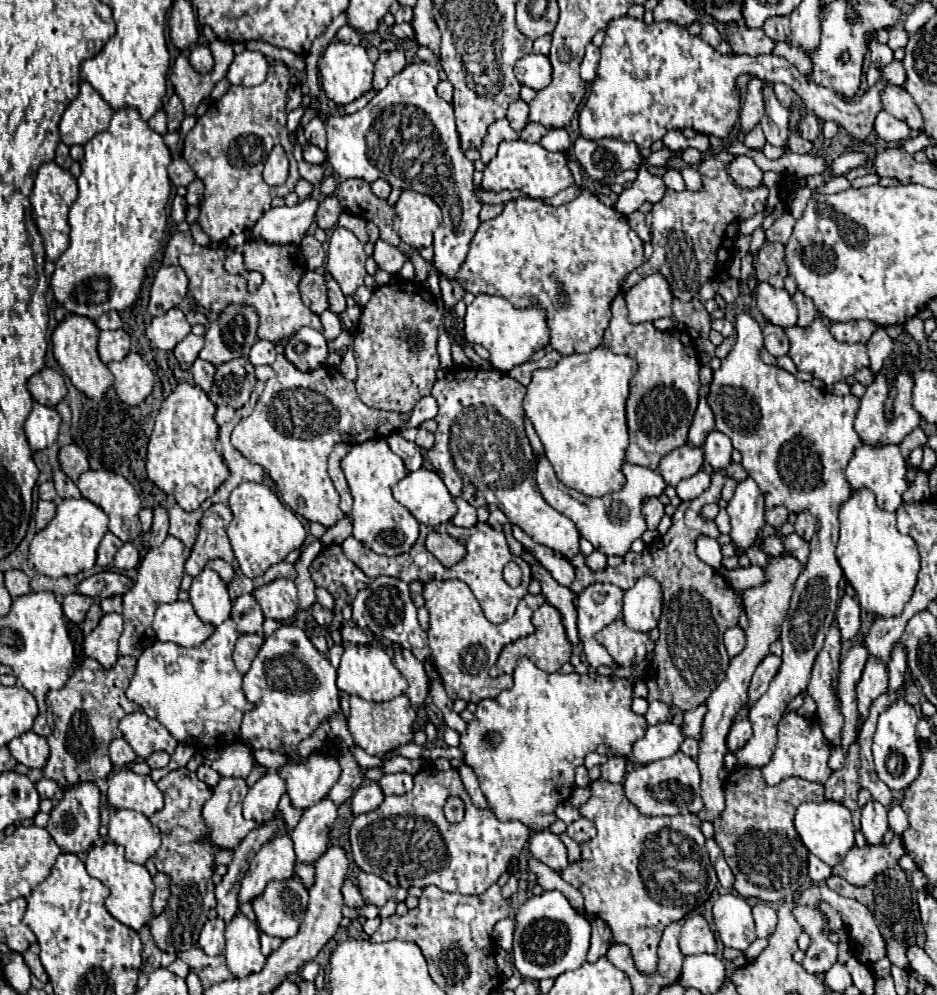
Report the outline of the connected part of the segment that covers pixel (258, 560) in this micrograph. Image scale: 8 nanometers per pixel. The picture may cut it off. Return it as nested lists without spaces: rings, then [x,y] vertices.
[[[250,481],[238,485],[230,495],[230,509],[234,519],[228,525],[228,537],[242,573],[250,579],[266,573],[270,565],[284,561],[284,557],[292,549],[300,549],[306,539],[306,529],[300,519],[266,485]]]

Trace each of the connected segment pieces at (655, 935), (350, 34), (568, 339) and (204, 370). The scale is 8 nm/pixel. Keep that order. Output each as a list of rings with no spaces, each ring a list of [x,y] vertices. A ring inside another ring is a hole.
[[[596,779],[590,783],[592,797],[588,803],[580,807],[580,815],[594,819],[598,825],[598,835],[594,841],[588,841],[582,845],[582,859],[576,863],[570,863],[568,869],[562,875],[564,881],[570,885],[578,887],[586,899],[586,911],[594,917],[604,919],[612,933],[614,933],[614,943],[624,943],[632,949],[636,969],[642,973],[652,973],[656,971],[656,949],[662,937],[662,931],[666,925],[672,921],[680,921],[686,913],[690,913],[696,907],[696,893],[684,895],[674,893],[668,895],[668,901],[662,905],[658,899],[654,899],[638,873],[638,861],[642,857],[642,845],[648,835],[658,833],[660,829],[674,829],[682,835],[688,835],[694,839],[697,845],[705,844],[705,837],[700,829],[702,821],[692,815],[678,815],[678,817],[646,817],[642,815],[634,803],[630,803],[624,795],[622,783],[610,783],[604,779]]]
[[[344,25],[344,27],[338,31],[336,39],[342,41],[342,43],[352,43],[352,45],[358,45],[358,43],[360,43],[360,35],[358,35],[358,31],[354,31],[354,29],[348,27],[348,25]]]
[[[589,190],[581,193],[581,201],[570,201],[560,207],[548,205],[542,199],[520,197],[504,205],[504,211],[480,223],[470,251],[458,271],[458,283],[472,295],[488,293],[510,301],[514,307],[542,307],[548,315],[550,347],[560,355],[588,353],[602,345],[602,335],[610,323],[610,303],[620,293],[628,273],[644,261],[644,243],[626,223],[626,217],[614,207],[606,207]]]
[[[196,359],[192,365],[192,373],[194,373],[194,381],[198,387],[202,387],[206,393],[210,393],[212,387],[212,375],[214,375],[216,367],[210,361],[204,359]]]

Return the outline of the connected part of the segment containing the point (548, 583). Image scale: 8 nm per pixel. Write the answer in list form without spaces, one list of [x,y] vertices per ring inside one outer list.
[[[538,563],[532,565],[532,575],[536,579],[540,579],[542,583],[542,593],[546,595],[548,603],[554,605],[560,613],[562,613],[562,619],[564,619],[564,627],[566,627],[566,635],[570,639],[572,645],[578,645],[580,643],[580,637],[578,637],[578,629],[576,629],[576,605],[574,605],[574,599],[576,599],[576,593],[570,589],[570,587],[564,587],[560,585],[544,567],[540,567]]]

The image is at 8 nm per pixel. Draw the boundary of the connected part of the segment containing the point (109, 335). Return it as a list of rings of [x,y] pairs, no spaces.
[[[100,331],[100,341],[98,341],[98,353],[104,363],[110,361],[120,361],[128,355],[130,351],[130,337],[126,331]]]

